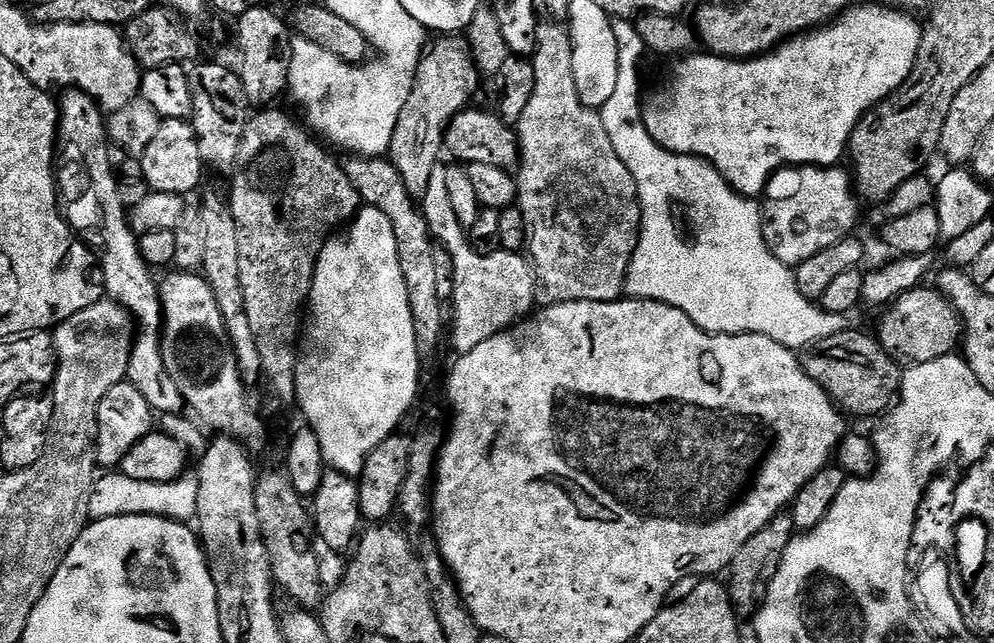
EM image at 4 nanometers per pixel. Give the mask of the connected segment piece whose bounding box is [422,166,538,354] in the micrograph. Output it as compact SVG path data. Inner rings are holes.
M438 166L430 174L430 187L426 189L422 211L428 229L432 232L433 241L443 251L445 248L452 259L450 340L452 336L452 344L457 348L457 353L463 354L474 350L474 346L482 346L486 338L494 338L513 324L519 324L533 311L538 285L531 263L515 252L501 250L483 256L472 249L467 231L458 222L454 206L450 206L450 193L446 191L446 174L443 167Z

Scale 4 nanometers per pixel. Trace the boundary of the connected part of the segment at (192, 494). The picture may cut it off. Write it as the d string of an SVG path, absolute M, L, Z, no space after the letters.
M104 474L96 481L90 494L88 515L92 520L119 516L161 516L167 520L192 522L198 510L198 479L185 474L174 482L138 482L119 474Z

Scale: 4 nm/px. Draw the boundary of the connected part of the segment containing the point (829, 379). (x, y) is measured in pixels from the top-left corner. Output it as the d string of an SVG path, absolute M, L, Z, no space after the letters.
M842 330L830 338L820 340L803 353L802 363L805 374L818 382L833 404L849 417L887 413L900 395L901 365L890 354L886 354L879 339L872 337L871 340L860 332Z

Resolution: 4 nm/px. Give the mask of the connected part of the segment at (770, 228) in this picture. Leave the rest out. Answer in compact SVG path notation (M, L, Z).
M785 166L772 175L762 200L762 211L766 246L774 258L795 266L857 231L862 204L854 191L851 175L842 169L840 166Z

